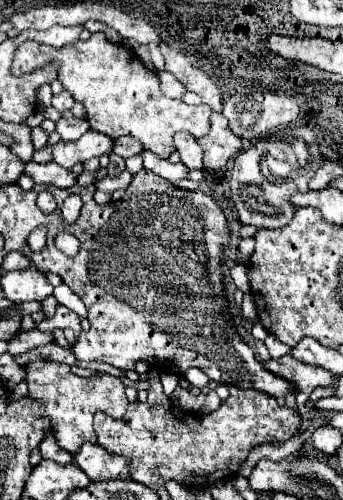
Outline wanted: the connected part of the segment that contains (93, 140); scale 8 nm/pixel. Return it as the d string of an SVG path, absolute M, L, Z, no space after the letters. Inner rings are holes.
M87 130L81 138L77 138L73 142L59 140L51 148L51 156L53 156L53 160L59 166L73 168L73 164L87 162L93 156L111 154L111 148L113 148L113 140L111 138L107 138L105 134L99 134L95 130Z

